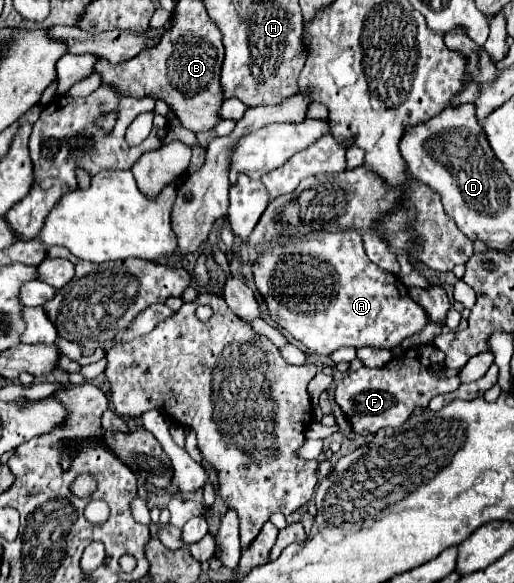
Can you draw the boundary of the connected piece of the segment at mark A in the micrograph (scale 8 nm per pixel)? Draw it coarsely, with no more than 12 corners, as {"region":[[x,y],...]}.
{"region":[[352,229],[264,251],[272,319],[318,355],[430,323]]}

